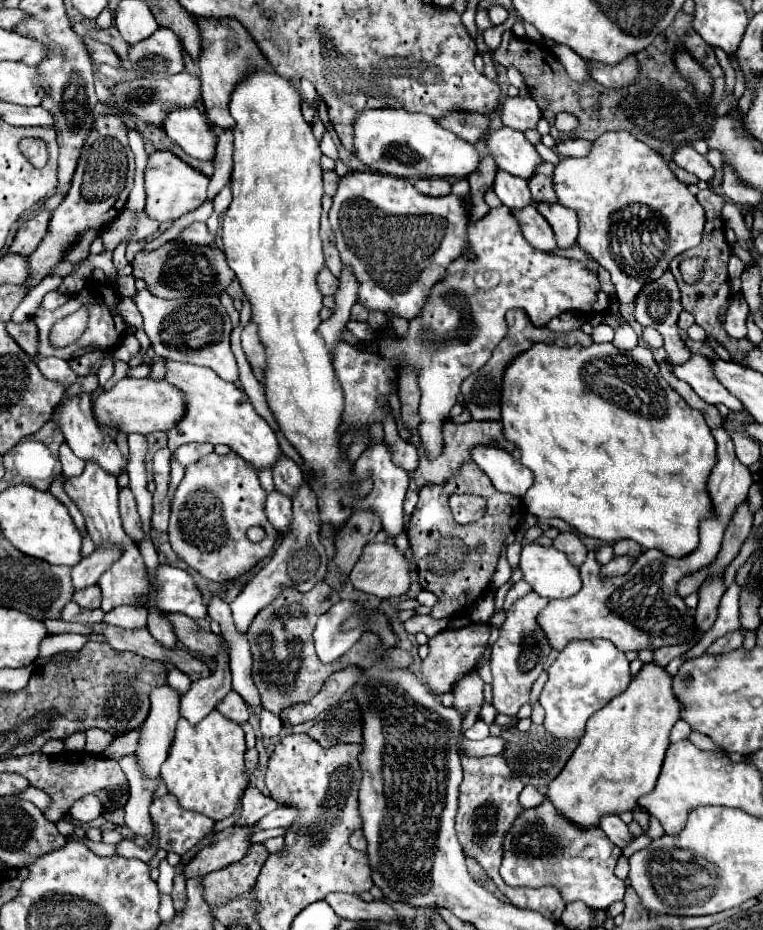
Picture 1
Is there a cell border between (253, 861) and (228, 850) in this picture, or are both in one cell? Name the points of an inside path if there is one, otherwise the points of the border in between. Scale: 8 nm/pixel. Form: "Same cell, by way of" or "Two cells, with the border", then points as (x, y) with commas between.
Two cells, with the border (202, 878), (213, 871), (218, 871), (223, 869), (223, 867), (228, 867), (240, 861), (240, 858), (245, 856), (245, 853), (247, 853), (252, 845)

